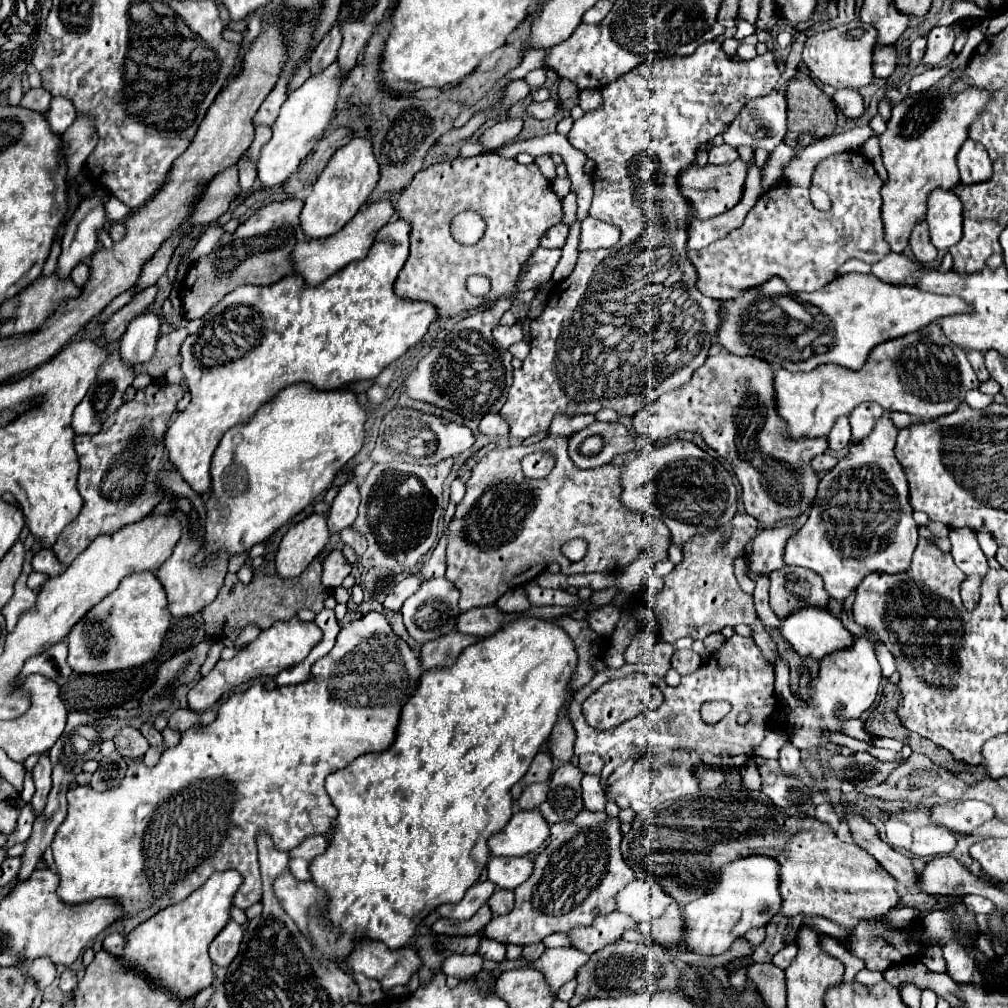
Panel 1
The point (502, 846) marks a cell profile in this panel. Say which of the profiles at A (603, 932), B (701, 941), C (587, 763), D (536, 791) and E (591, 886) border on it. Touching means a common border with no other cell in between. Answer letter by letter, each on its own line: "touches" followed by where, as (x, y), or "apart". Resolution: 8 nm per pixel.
A: apart
B: apart
C: apart
D: touches (526, 809)
E: touches (549, 837)

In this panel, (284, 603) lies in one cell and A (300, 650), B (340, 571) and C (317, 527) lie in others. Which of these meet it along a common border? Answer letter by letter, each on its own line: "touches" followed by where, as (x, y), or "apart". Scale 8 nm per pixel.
A: touches (277, 621)
B: touches (321, 579)
C: touches (298, 574)

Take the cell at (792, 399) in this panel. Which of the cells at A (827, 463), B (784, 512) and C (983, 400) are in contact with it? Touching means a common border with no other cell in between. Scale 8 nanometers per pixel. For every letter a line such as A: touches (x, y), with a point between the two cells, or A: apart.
A: apart
B: touches (776, 412)
C: touches (968, 391)

